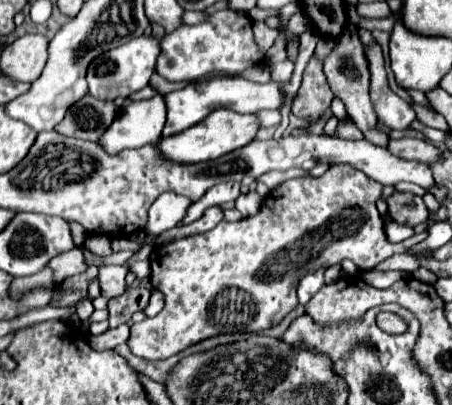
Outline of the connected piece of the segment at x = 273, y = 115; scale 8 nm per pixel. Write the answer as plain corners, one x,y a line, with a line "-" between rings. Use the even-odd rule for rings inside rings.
260,111
256,115
260,117
262,127
278,127
280,125
280,119
282,119
280,111

